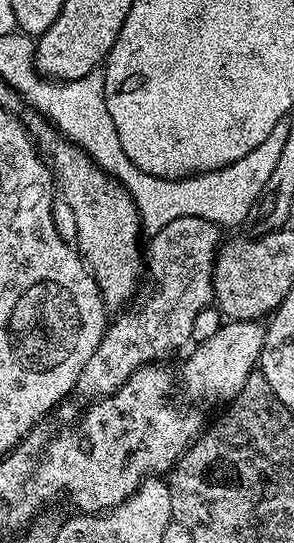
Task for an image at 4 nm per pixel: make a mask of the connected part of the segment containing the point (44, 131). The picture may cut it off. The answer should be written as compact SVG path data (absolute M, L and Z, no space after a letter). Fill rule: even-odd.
M31 113L28 116L25 126L51 170L58 198L71 210L77 250L97 281L104 304L111 309L122 308L126 304L123 302L138 289L139 278L145 275L145 251L141 243L139 247L141 224L137 205L116 179L102 171L76 143L60 135L59 130L42 115Z

